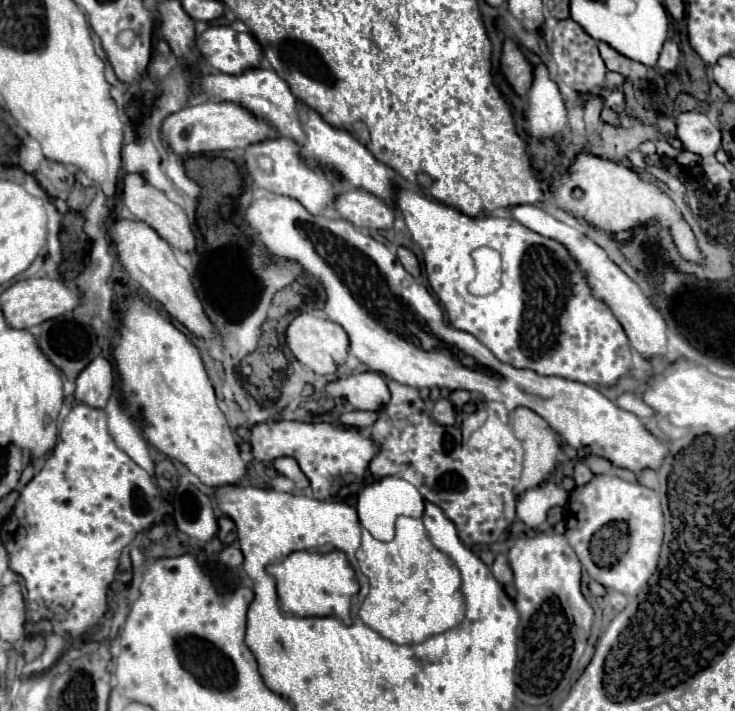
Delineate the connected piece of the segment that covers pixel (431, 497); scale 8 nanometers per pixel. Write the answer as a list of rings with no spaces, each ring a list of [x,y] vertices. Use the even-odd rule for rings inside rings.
[[[389,380],[389,390],[391,390],[391,400],[379,412],[379,420],[371,428],[371,438],[375,438],[375,442],[381,444],[381,450],[371,460],[369,472],[375,478],[397,476],[411,482],[427,502],[437,504],[447,514],[447,518],[457,526],[459,538],[463,536],[461,540],[465,546],[497,542],[501,534],[515,522],[517,496],[513,488],[519,482],[519,476],[523,470],[523,448],[519,438],[515,436],[515,410],[507,410],[507,406],[501,402],[481,403],[478,408],[483,406],[487,410],[485,424],[477,428],[467,440],[463,438],[463,428],[461,428],[462,441],[459,446],[449,448],[449,444],[459,442],[461,438],[457,432],[445,432],[445,426],[433,420],[429,412],[429,404],[425,396],[421,394],[421,390],[413,386],[395,384],[393,380]]]

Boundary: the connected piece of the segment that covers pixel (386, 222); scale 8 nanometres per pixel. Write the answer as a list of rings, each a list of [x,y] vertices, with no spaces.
[[[367,190],[341,192],[335,200],[335,210],[357,228],[387,230],[395,222],[393,208]]]

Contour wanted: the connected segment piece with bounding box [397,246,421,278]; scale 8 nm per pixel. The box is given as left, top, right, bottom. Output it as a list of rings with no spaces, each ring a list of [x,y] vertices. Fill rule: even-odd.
[[[399,246],[399,248],[397,248],[397,258],[399,258],[399,262],[403,264],[403,268],[405,268],[409,274],[413,274],[415,278],[421,274],[419,260],[417,260],[417,256],[415,256],[415,254],[413,254],[409,248]]]

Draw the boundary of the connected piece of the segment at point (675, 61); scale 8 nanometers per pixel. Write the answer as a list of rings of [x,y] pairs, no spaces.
[[[667,40],[663,44],[657,66],[659,66],[659,70],[665,70],[665,72],[677,70],[677,66],[679,66],[679,48],[677,48],[677,44],[673,40]]]

